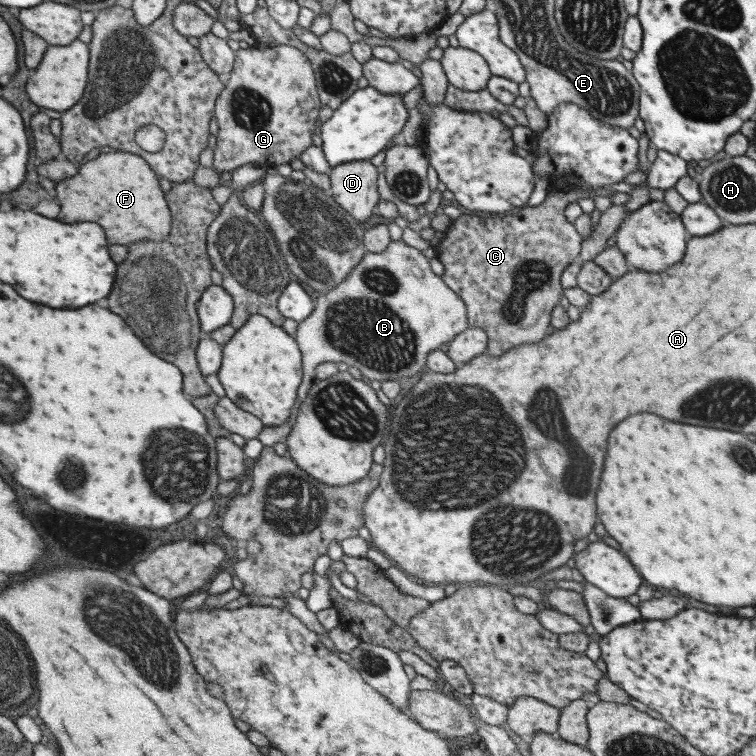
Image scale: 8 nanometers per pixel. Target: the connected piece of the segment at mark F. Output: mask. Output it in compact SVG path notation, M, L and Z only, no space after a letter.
M116 150L101 153L85 162L73 178L61 180L55 186L55 192L61 204L57 220L65 220L65 224L73 224L73 220L95 222L105 230L109 244L163 240L170 233L172 218L157 175L137 155Z

